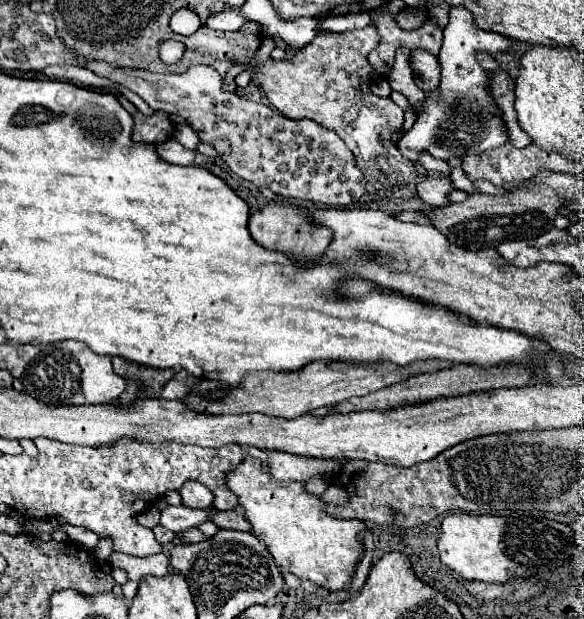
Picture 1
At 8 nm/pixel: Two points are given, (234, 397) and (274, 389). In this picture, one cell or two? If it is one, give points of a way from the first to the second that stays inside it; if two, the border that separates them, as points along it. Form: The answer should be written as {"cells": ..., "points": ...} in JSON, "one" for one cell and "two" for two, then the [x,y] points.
{"cells":"one","points":[[254,391]]}

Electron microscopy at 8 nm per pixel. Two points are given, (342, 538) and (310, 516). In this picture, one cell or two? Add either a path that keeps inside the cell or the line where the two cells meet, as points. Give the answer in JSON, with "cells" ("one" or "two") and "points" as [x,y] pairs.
{"cells":"one","points":[[319,525]]}

